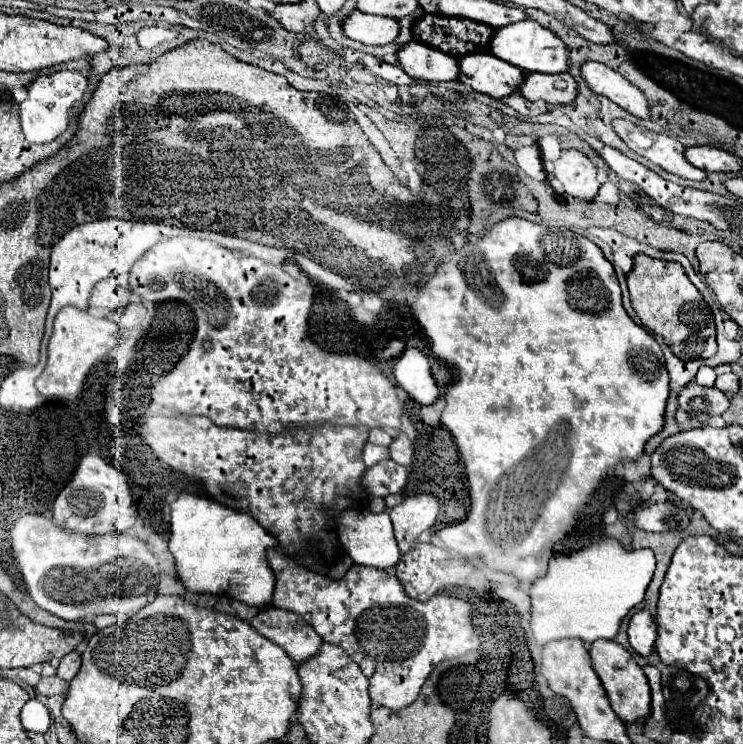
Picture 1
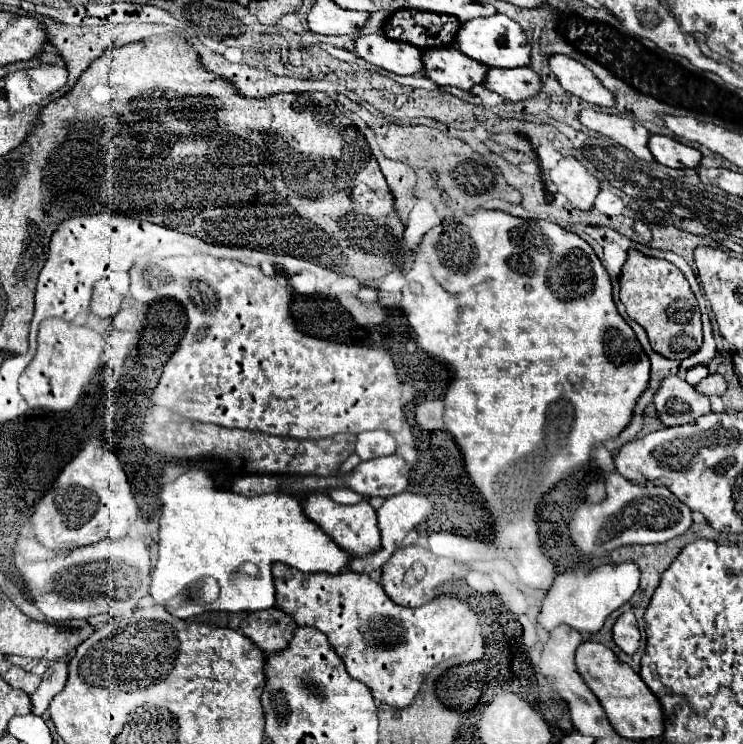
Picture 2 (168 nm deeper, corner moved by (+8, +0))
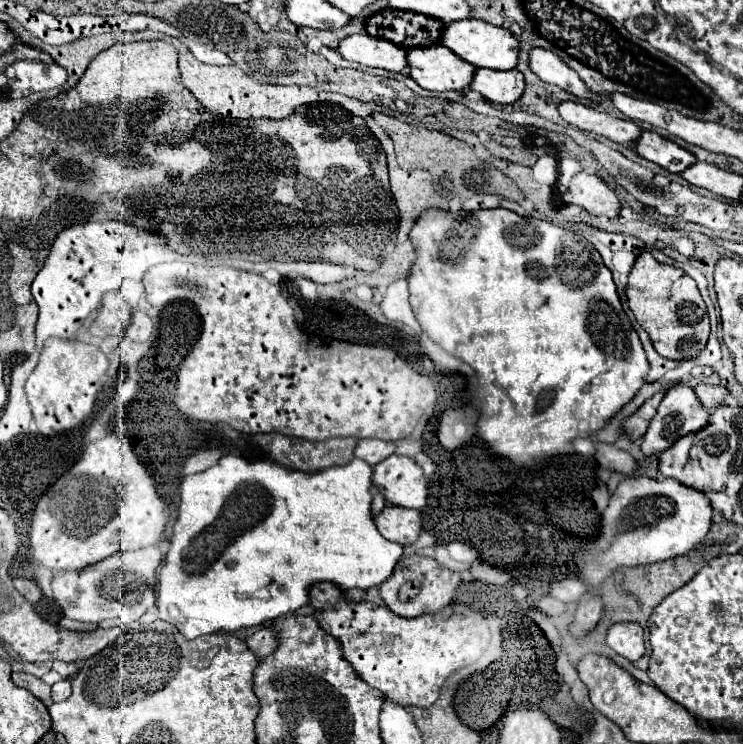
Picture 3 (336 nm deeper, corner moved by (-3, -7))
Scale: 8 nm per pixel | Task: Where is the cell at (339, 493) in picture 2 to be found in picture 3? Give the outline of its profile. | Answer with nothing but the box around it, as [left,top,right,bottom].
[158,458,402,640]

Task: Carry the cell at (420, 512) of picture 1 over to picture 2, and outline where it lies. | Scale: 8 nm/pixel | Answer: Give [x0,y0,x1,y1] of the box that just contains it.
[349,493,433,573]

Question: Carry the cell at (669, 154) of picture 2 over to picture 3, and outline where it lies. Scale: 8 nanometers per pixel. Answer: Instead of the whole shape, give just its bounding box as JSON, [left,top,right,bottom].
[636,130,696,172]

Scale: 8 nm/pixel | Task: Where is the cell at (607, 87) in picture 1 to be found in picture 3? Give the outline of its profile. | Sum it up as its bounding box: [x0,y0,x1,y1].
[530,48,600,102]

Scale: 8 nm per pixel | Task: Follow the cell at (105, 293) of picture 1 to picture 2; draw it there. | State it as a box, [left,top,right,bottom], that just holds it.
[91,281,123,319]

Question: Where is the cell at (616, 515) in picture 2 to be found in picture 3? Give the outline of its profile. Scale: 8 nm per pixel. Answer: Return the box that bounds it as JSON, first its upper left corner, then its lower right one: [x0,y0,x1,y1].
[570,476,712,638]

